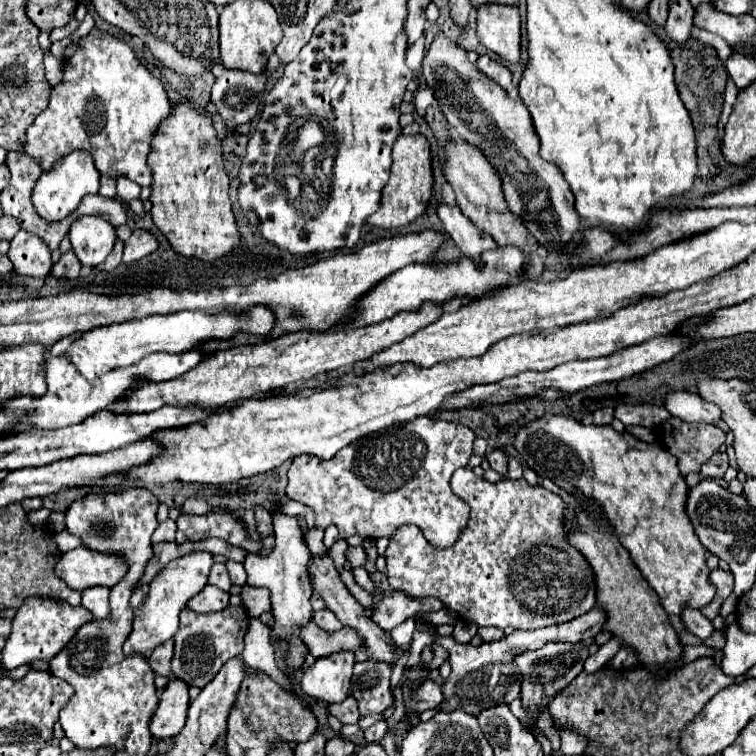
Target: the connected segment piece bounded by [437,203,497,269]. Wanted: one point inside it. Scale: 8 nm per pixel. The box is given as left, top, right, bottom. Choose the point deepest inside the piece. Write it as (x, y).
(471, 242)

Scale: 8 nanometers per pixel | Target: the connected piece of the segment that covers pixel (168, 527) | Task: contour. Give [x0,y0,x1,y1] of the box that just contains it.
[153,519,175,543]

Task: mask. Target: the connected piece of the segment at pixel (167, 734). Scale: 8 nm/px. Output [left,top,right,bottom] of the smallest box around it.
[149,677,189,739]

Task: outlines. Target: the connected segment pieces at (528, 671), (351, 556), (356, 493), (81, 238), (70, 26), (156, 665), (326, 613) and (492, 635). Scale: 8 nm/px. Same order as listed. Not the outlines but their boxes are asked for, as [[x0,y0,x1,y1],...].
[[513,643,589,711],[347,547,367,567],[287,417,475,549],[69,215,117,267],[50,18,80,43],[147,639,173,677],[313,609,343,633],[479,627,505,643]]

